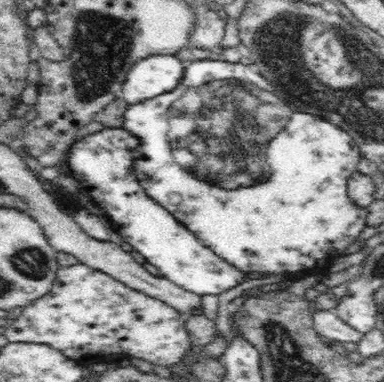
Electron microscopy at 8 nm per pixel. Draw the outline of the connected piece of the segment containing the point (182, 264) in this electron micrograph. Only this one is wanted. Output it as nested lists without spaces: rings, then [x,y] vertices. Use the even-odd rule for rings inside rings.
[[[101,129],[99,133],[91,133],[77,141],[69,151],[69,167],[73,177],[81,187],[87,187],[85,193],[93,197],[93,201],[111,215],[111,223],[117,225],[121,237],[125,237],[135,251],[139,251],[149,263],[159,267],[161,277],[171,279],[179,287],[197,293],[197,295],[221,295],[227,289],[245,283],[245,273],[235,269],[235,265],[227,265],[227,261],[219,261],[207,245],[203,245],[185,225],[181,225],[165,207],[161,207],[155,199],[143,193],[143,187],[137,181],[133,171],[133,153],[127,149],[133,145],[129,133],[121,129]]]

